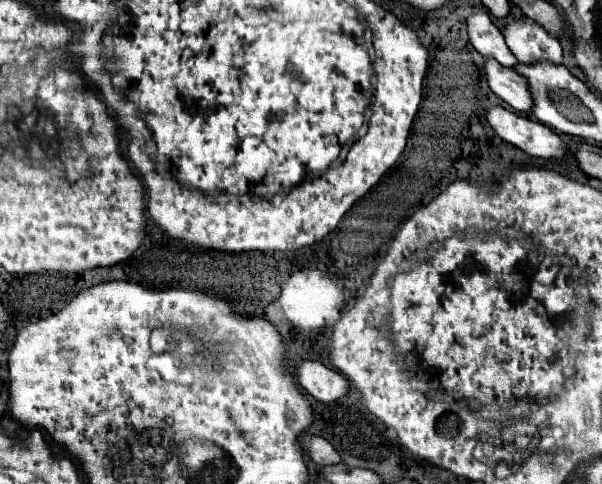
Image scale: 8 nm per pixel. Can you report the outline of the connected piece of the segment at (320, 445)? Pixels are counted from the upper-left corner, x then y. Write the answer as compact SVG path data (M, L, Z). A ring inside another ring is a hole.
M303 436L303 448L309 452L311 460L315 464L339 464L341 456L335 452L335 448L321 436Z

